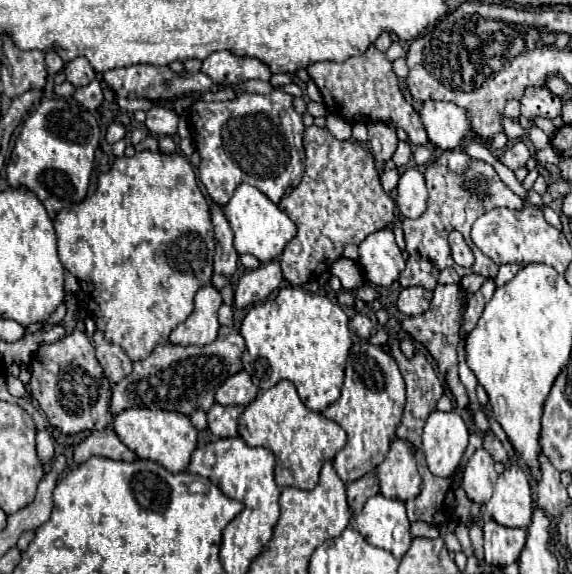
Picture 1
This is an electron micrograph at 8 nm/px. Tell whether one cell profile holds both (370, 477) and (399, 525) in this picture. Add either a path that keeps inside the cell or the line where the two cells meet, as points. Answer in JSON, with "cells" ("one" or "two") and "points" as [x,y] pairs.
{"cells":"two","points":[[354,515],[357,515],[359,512],[361,512],[363,506],[367,503],[367,500],[371,498],[371,496],[375,496],[375,494],[380,493]]}

